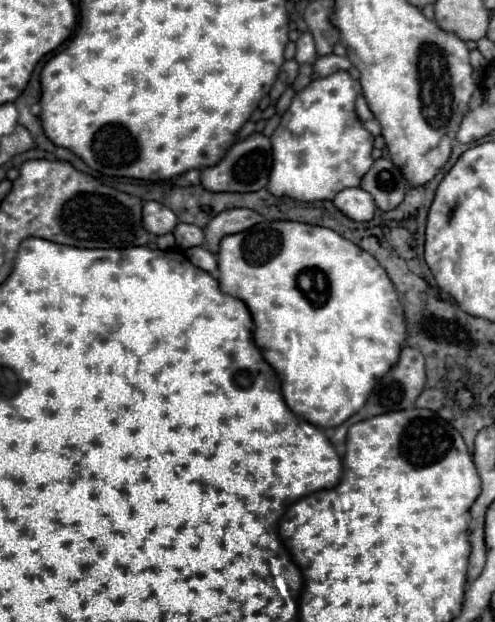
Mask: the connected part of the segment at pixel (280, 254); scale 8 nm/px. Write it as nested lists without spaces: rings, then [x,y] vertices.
[[[292,220],[260,222],[246,232],[238,232],[238,234],[230,234],[230,236],[222,238],[220,252],[218,252],[218,270],[220,270],[220,288],[224,290],[224,294],[234,296],[248,306],[252,320],[254,320],[254,342],[262,350],[266,362],[270,362],[272,368],[278,372],[278,376],[282,380],[282,394],[284,394],[288,408],[296,416],[308,420],[310,424],[314,424],[318,428],[334,428],[334,426],[340,426],[342,422],[346,422],[352,414],[356,414],[364,406],[364,402],[368,400],[368,394],[372,392],[372,386],[376,386],[376,382],[392,366],[396,366],[396,358],[400,356],[402,344],[406,340],[404,308],[398,300],[398,292],[396,292],[392,280],[388,280],[386,270],[378,264],[378,260],[372,254],[358,248],[354,242],[342,238],[334,230],[304,224],[304,222],[292,222]]]

